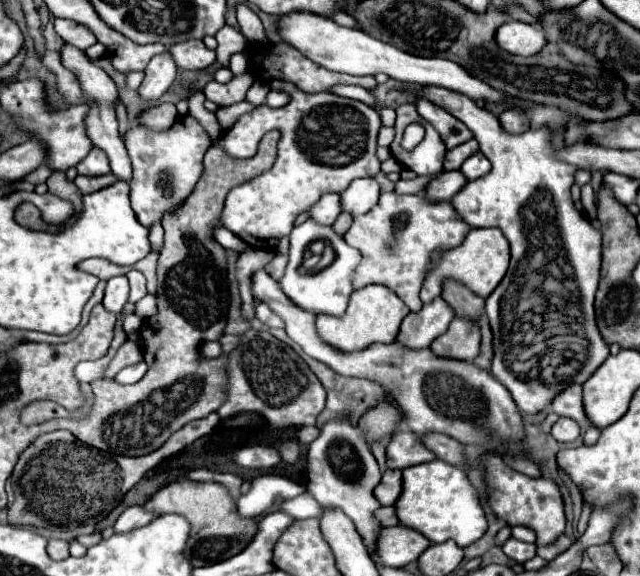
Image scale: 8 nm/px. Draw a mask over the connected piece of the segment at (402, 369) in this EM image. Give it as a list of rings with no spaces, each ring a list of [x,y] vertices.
[[[264,270],[252,274],[252,294],[258,302],[268,304],[268,308],[284,320],[286,334],[302,346],[302,350],[330,366],[336,374],[366,378],[378,382],[384,390],[388,390],[396,404],[404,412],[404,420],[414,434],[426,432],[442,432],[446,436],[456,438],[464,444],[488,442],[492,434],[502,438],[522,438],[522,420],[510,392],[492,378],[490,372],[470,364],[448,358],[438,358],[426,350],[406,350],[398,342],[392,344],[374,344],[360,354],[338,354],[338,350],[330,350],[330,346],[322,346],[318,342],[318,334],[314,334],[314,316],[298,310],[284,294],[278,290],[274,278],[270,278]]]

